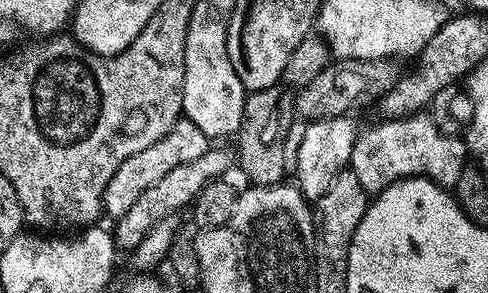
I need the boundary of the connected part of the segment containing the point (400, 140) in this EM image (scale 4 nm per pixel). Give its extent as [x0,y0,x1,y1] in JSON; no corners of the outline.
[349,112,469,196]

